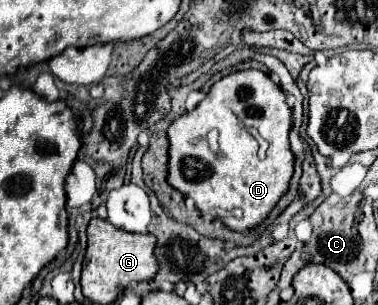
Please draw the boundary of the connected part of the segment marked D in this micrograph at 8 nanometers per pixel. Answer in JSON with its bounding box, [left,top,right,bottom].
[168,69,294,231]

